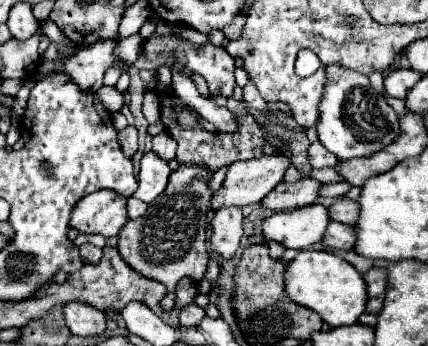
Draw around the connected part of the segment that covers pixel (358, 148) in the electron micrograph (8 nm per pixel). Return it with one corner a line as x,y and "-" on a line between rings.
341,66
325,68
327,82
323,90
323,98
319,102
319,118
317,118
317,138
319,142
333,152
341,162
361,156
371,156
385,146
389,146
399,132
399,116
383,96
371,88
369,78
361,72
353,72

